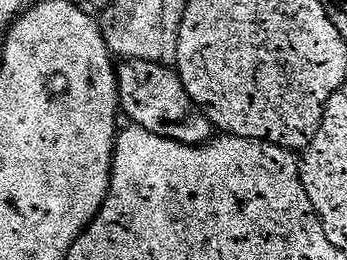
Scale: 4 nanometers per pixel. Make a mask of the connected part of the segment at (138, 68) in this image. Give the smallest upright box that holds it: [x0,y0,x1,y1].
[116,60,216,144]

